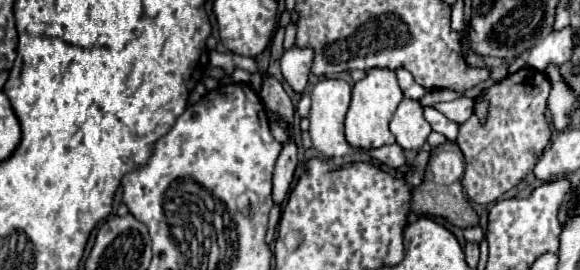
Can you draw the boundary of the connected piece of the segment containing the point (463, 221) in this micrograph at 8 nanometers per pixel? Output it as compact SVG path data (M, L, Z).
M426 170L424 182L412 192L412 210L420 216L440 216L458 228L476 226L480 222L462 192L462 184L434 184L430 170Z

